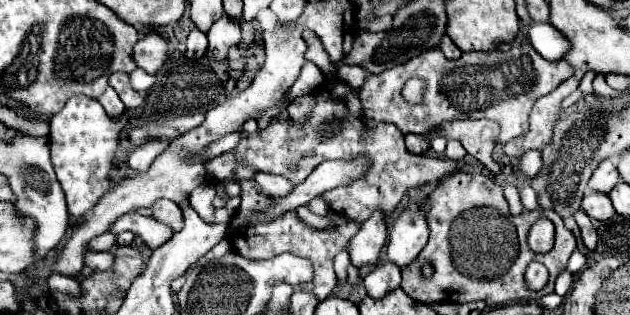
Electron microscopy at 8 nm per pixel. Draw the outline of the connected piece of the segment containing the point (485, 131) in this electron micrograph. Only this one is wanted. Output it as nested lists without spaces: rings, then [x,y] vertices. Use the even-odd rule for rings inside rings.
[[[452,121],[444,123],[438,131],[430,133],[430,139],[436,135],[444,135],[446,139],[458,139],[472,157],[484,163],[492,173],[498,171],[498,165],[492,161],[492,151],[498,137],[498,125],[494,121]]]

